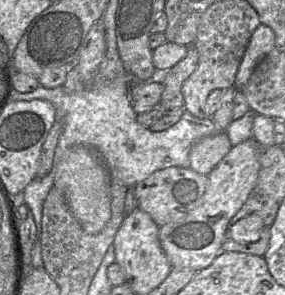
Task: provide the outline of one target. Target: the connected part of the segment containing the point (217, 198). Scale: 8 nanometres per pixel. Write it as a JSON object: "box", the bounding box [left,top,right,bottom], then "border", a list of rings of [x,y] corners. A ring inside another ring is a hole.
{"box":[159,138,260,271],"border":[[[253,138],[232,146],[227,155],[208,174],[201,204],[184,218],[159,227],[159,240],[172,268],[201,271],[212,264],[222,251],[231,218],[246,202],[256,185],[260,161]]]}

